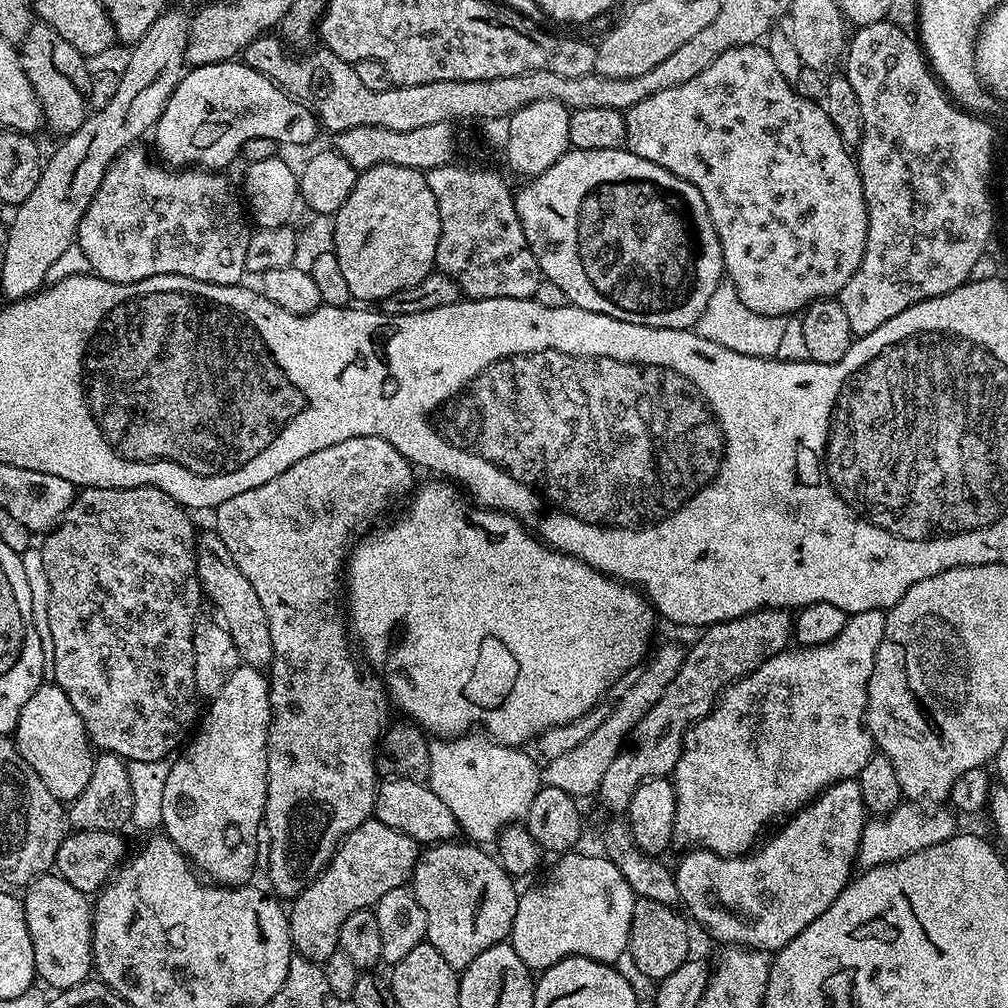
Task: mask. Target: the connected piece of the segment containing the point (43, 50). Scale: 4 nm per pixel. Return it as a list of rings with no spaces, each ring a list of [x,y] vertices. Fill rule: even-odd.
[[[33,23],[30,34],[18,46],[22,70],[30,78],[30,86],[38,98],[42,109],[42,120],[52,132],[60,132],[61,137],[70,135],[90,114],[88,107],[89,61],[58,30],[49,24]]]

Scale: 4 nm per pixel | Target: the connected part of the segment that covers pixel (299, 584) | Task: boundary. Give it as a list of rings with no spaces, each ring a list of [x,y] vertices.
[[[377,436],[346,438],[346,442],[334,442],[334,446],[326,446],[326,450],[314,450],[306,454],[302,462],[294,462],[294,466],[290,466],[290,470],[282,470],[278,478],[270,478],[270,482],[262,482],[262,486],[254,486],[254,490],[242,490],[242,494],[234,494],[234,498],[226,498],[226,502],[222,502],[214,510],[214,516],[216,516],[214,531],[222,538],[226,550],[230,550],[230,558],[234,558],[246,582],[254,586],[254,594],[258,594],[258,602],[262,602],[262,610],[266,610],[266,622],[270,622],[272,663],[268,676],[268,697],[272,707],[272,721],[268,727],[268,749],[266,750],[268,781],[266,782],[266,806],[262,828],[266,833],[266,840],[268,836],[268,880],[272,883],[271,891],[280,898],[285,898],[284,896],[295,898],[299,892],[306,890],[310,882],[318,879],[322,869],[336,853],[338,845],[358,826],[362,826],[362,822],[369,820],[376,810],[378,787],[376,753],[382,729],[389,723],[390,697],[383,679],[379,675],[371,676],[370,673],[363,672],[352,657],[350,628],[346,623],[345,609],[342,607],[342,573],[345,571],[346,561],[354,541],[363,537],[377,523],[375,520],[395,500],[402,499],[403,501],[413,491],[412,472],[414,473],[413,465],[409,464],[407,458],[394,446],[390,446],[390,442]]]

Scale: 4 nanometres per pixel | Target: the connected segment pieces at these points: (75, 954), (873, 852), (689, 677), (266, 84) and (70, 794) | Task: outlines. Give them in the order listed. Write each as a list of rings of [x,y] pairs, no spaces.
[[[45,874],[23,889],[24,921],[34,946],[37,977],[52,987],[63,990],[83,984],[94,972],[92,955],[93,905],[82,890],[74,890],[59,874]]]
[[[901,802],[887,816],[869,819],[864,825],[864,833],[860,839],[859,867],[864,870],[877,868],[906,858],[911,852],[929,848],[938,842],[946,842],[951,836],[957,835],[958,828],[948,824],[949,809],[945,808],[936,806],[931,810],[922,810],[921,805],[915,802]]]
[[[761,608],[742,618],[709,624],[699,636],[700,641],[685,651],[682,670],[678,670],[674,682],[666,686],[666,694],[646,710],[638,726],[632,728],[623,750],[610,762],[606,774],[602,774],[598,799],[609,804],[616,811],[613,813],[628,809],[634,790],[645,780],[664,778],[674,772],[684,754],[688,729],[716,707],[729,685],[789,647],[794,636],[794,616],[782,608]]]
[[[239,59],[227,60],[206,66],[192,66],[185,71],[184,77],[170,94],[156,123],[154,137],[156,136],[157,153],[155,152],[155,155],[165,165],[176,170],[183,170],[189,166],[224,170],[235,156],[239,157],[243,153],[246,142],[274,140],[280,146],[308,144],[315,138],[316,128],[318,129],[316,116],[301,100],[295,100],[283,88],[279,88],[270,77],[263,76],[249,64]]]
[[[45,682],[38,690],[34,690],[34,694],[30,694],[30,698],[20,711],[14,739],[22,758],[26,758],[26,762],[30,762],[34,774],[38,774],[38,778],[42,778],[46,790],[50,790],[50,794],[54,794],[56,800],[71,802],[78,798],[78,794],[82,794],[82,790],[86,790],[86,782],[90,782],[94,748],[82,726],[82,718],[78,718],[78,710],[74,710],[74,706],[70,706],[70,698],[66,698],[66,694],[56,683]]]

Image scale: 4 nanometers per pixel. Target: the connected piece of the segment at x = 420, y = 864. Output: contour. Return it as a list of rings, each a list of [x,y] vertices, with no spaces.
[[[449,842],[446,844],[434,844],[425,847],[423,851],[417,855],[416,865],[412,871],[410,881],[410,890],[414,894],[414,898],[418,902],[418,906],[422,906],[422,914],[426,914],[426,937],[427,943],[434,946],[434,950],[438,950],[438,954],[442,954],[442,958],[446,958],[446,962],[450,962],[450,966],[457,970],[463,970],[466,966],[470,966],[470,962],[474,962],[474,958],[478,958],[478,954],[482,954],[482,950],[490,950],[490,946],[495,944],[503,944],[512,935],[512,927],[514,926],[516,903],[518,899],[518,889],[516,890],[513,877],[509,876],[507,870],[500,865],[499,859],[495,855],[492,856],[483,847],[477,846],[472,842]]]

